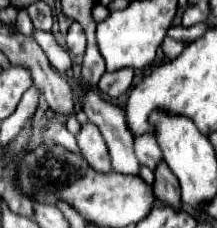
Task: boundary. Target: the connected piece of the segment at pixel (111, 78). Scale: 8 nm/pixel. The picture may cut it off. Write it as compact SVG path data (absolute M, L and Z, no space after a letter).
M120 69L120 71L106 71L98 81L98 91L108 97L120 97L132 85L134 69Z

